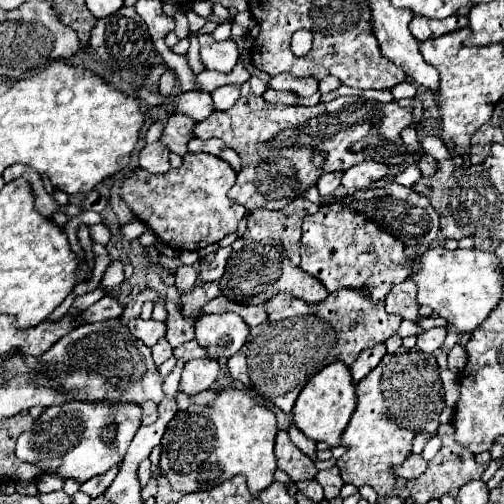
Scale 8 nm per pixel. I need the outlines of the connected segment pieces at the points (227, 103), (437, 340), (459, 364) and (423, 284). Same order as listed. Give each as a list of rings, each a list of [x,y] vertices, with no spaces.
[[[221,86],[211,92],[211,98],[215,102],[215,110],[227,110],[237,102],[239,86]]]
[[[431,328],[417,336],[417,346],[423,352],[435,352],[437,348],[441,348],[443,340],[445,340],[445,328]]]
[[[457,343],[447,357],[448,369],[455,374],[460,374],[467,363],[466,350]]]
[[[431,246],[411,264],[411,268],[415,266],[417,270],[409,274],[409,280],[417,284],[417,302],[429,306],[435,314],[445,318],[449,326],[461,332],[473,332],[503,296],[503,270],[497,268],[499,260],[493,252],[481,248],[447,250],[443,246]]]

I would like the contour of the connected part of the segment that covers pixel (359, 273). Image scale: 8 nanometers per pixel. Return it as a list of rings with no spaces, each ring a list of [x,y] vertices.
[[[339,202],[321,206],[317,214],[303,220],[303,238],[299,250],[301,268],[315,276],[327,288],[327,292],[353,288],[361,290],[369,300],[383,300],[393,286],[407,278],[403,262],[409,262],[409,258],[403,252],[403,244],[385,230],[379,230],[379,226],[371,224],[371,220],[363,218],[361,214],[343,210]]]

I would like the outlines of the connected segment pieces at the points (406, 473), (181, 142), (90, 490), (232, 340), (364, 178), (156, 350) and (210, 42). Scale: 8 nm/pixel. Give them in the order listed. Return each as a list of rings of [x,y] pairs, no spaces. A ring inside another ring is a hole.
[[[409,454],[405,458],[405,462],[399,464],[399,466],[395,466],[393,470],[395,470],[395,476],[401,476],[405,480],[411,480],[411,478],[421,476],[425,472],[425,468],[427,468],[427,462],[419,454]]]
[[[171,114],[167,118],[167,126],[159,138],[159,142],[163,146],[167,146],[171,152],[183,156],[187,154],[187,142],[193,138],[193,126],[195,126],[195,120],[191,120],[189,116],[185,114]]]
[[[111,468],[109,472],[101,474],[99,478],[91,478],[91,480],[87,480],[87,482],[83,482],[83,484],[81,484],[81,492],[89,494],[91,498],[97,498],[99,494],[103,494],[103,492],[111,486],[111,482],[113,482],[113,478],[117,476],[117,472],[119,472],[119,468]]]
[[[233,312],[205,314],[195,322],[195,340],[209,352],[211,358],[231,358],[247,340],[249,326]]]
[[[361,162],[343,174],[345,188],[369,188],[373,182],[381,180],[387,174],[387,166],[379,162]]]
[[[161,338],[151,350],[153,350],[153,360],[157,366],[161,366],[165,360],[169,360],[173,356],[173,348],[167,344],[165,338]]]
[[[199,34],[197,36],[201,44],[201,62],[207,70],[219,70],[219,72],[231,72],[231,68],[237,64],[239,50],[233,40],[217,42],[211,34]]]

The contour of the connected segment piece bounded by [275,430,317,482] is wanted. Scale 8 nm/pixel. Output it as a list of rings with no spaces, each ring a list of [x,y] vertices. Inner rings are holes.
[[[283,432],[277,434],[275,440],[275,456],[277,456],[277,468],[287,472],[293,482],[299,480],[311,480],[317,474],[317,468],[313,466],[313,460],[303,454]]]

